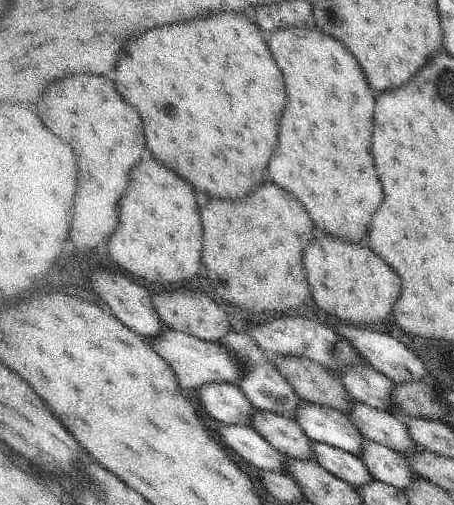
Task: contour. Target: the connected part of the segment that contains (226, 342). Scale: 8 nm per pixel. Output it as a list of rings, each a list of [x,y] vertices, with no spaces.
[[[232,330],[218,343],[222,344],[243,364],[245,374],[238,386],[252,401],[257,410],[273,411],[292,418],[297,417],[299,401],[302,400],[294,386],[284,377],[284,374],[274,365],[271,354],[265,352],[249,333],[238,333]]]

